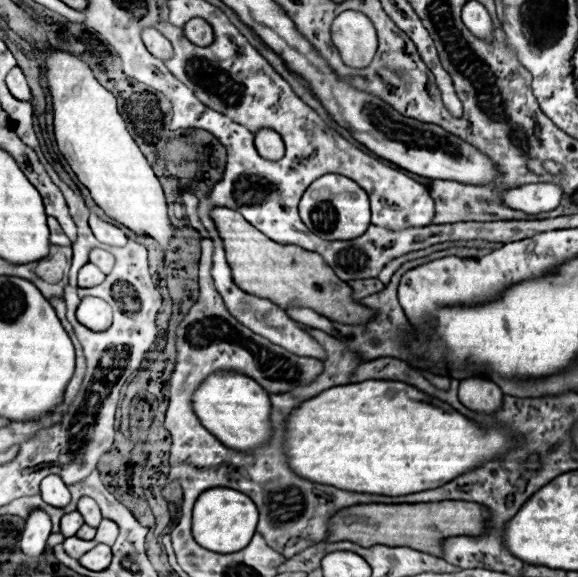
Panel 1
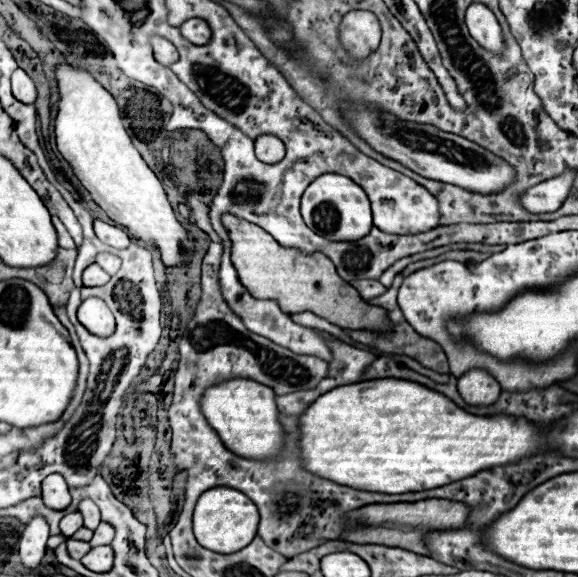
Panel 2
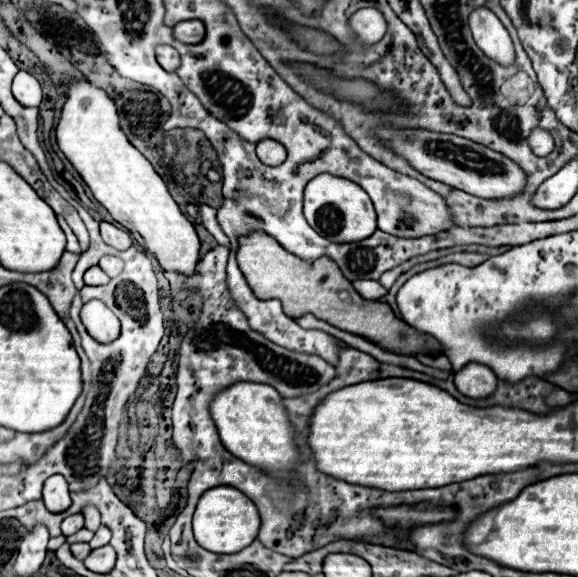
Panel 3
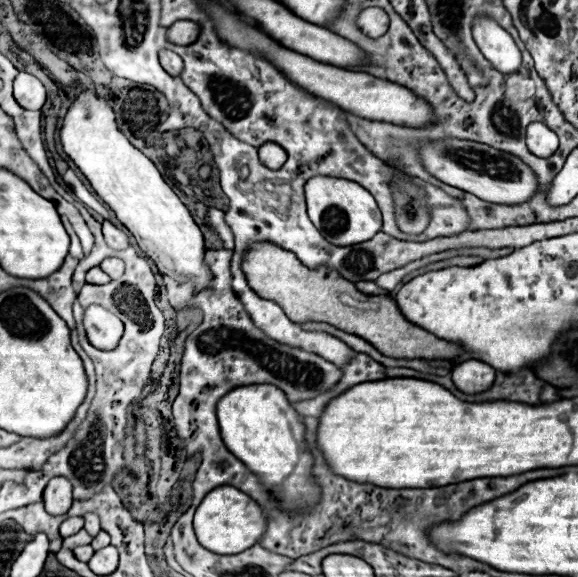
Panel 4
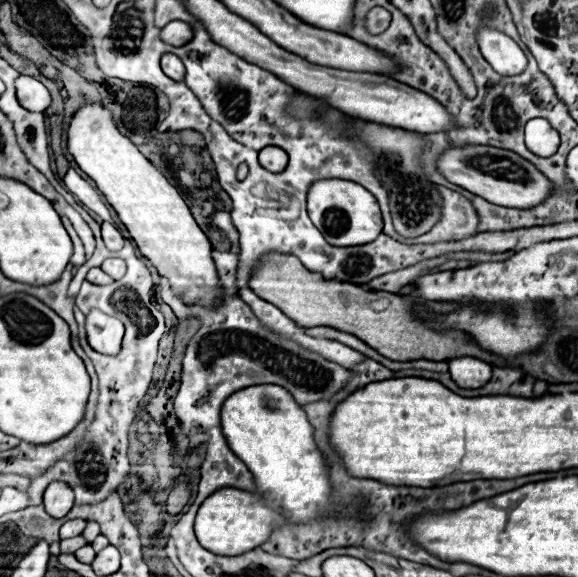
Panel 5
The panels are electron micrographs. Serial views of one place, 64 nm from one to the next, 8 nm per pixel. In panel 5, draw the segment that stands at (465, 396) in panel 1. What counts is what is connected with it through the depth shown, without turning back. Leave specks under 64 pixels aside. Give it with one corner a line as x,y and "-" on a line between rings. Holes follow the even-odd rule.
470,356
448,360
452,380
460,388
480,388
492,378
492,366

